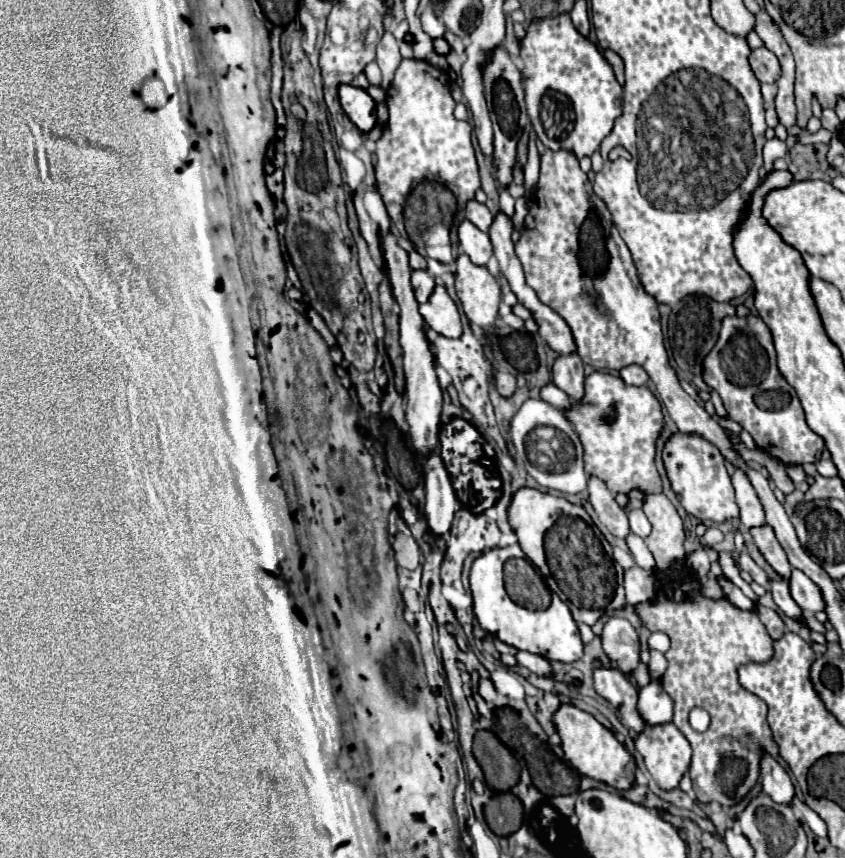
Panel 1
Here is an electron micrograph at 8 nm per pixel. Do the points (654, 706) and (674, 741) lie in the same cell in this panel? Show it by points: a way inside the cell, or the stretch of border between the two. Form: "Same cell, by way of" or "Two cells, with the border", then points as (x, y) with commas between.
Two cells, with the border (647, 724), (654, 726), (673, 722)

